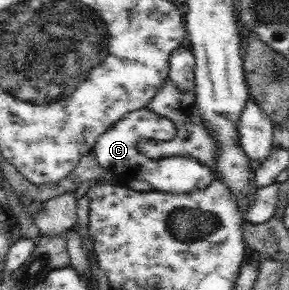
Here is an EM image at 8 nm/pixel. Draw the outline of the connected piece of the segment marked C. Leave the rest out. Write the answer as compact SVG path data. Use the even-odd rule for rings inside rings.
M137 109L126 113L120 121L117 121L110 129L106 129L98 136L93 147L93 152L98 163L113 173L121 182L129 182L133 179L144 179L152 185L155 191L182 194L195 190L206 190L216 178L214 169L198 162L198 159L190 156L170 156L150 159L143 155L139 149L142 140L154 140L156 142L170 141L176 135L176 126L168 117L164 117L148 110Z

